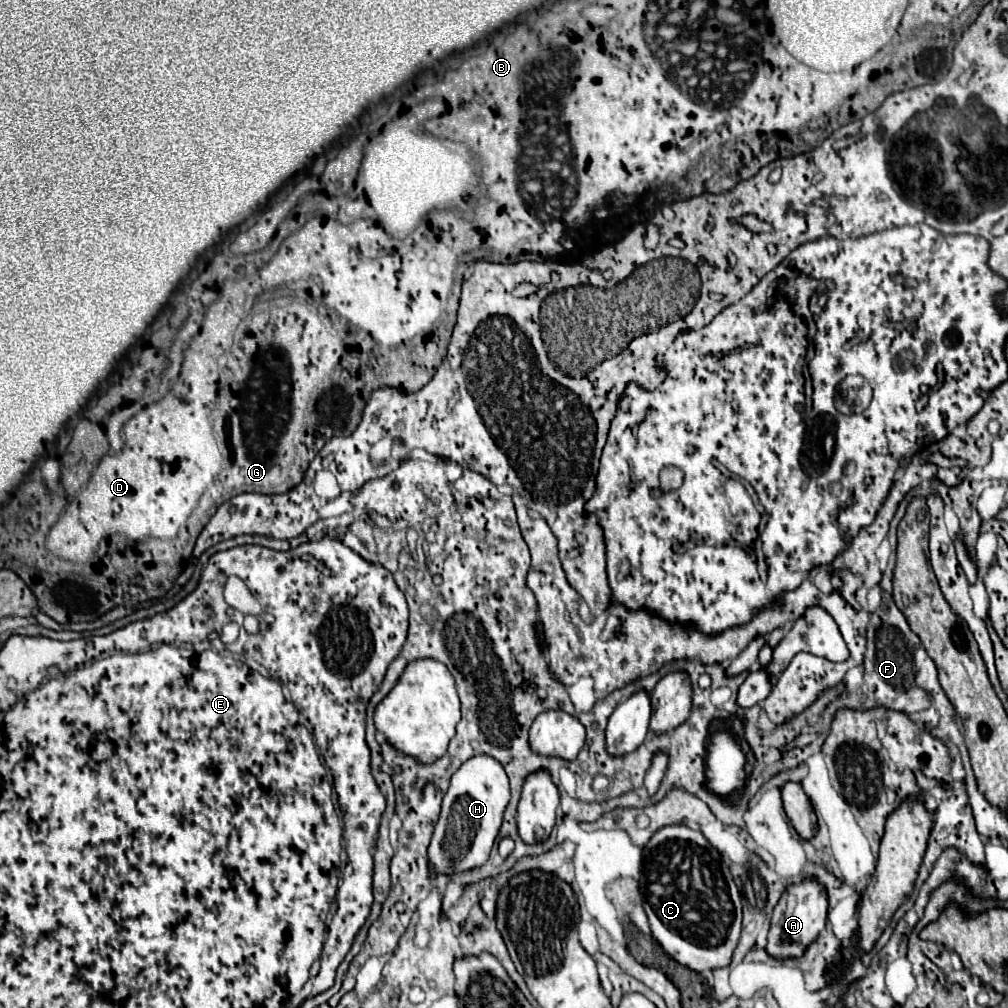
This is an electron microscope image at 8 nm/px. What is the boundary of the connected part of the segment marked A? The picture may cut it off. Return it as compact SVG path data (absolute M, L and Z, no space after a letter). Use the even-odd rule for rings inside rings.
M816 879L802 881L800 885L790 885L782 893L778 907L774 907L774 915L770 919L766 953L774 959L792 959L792 957L804 955L806 947L814 943L820 937L820 933L826 929L826 911L828 911L826 889Z

